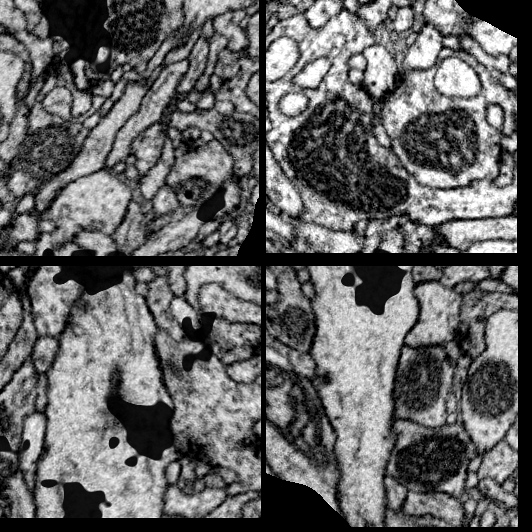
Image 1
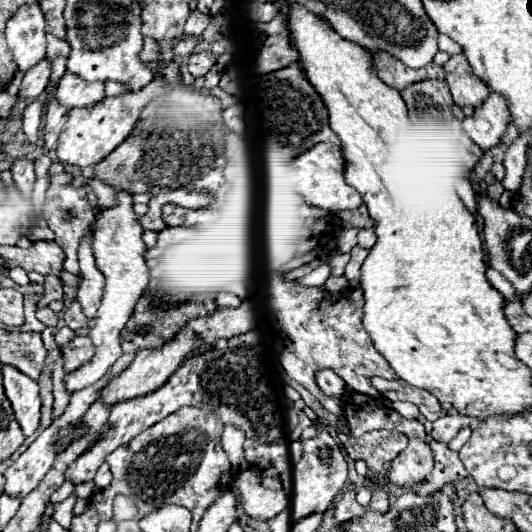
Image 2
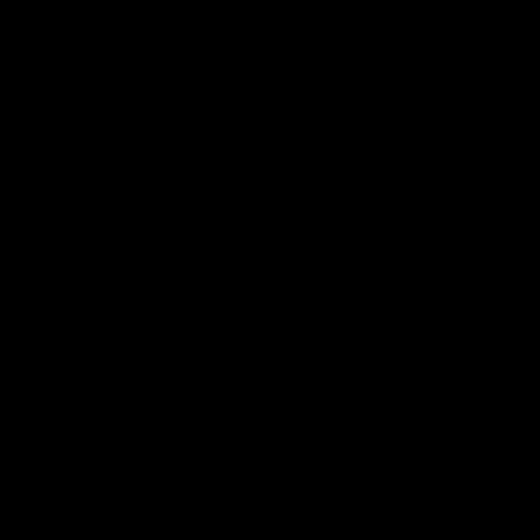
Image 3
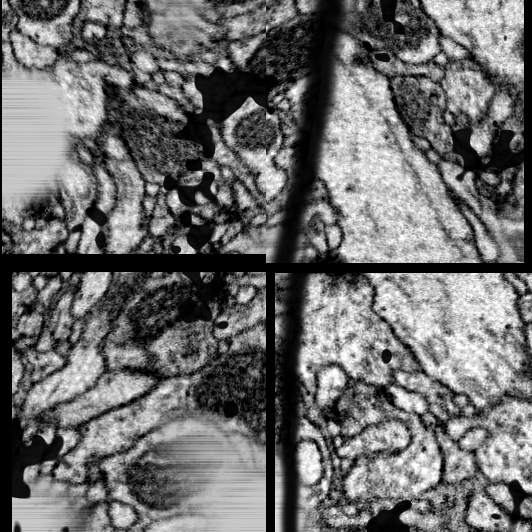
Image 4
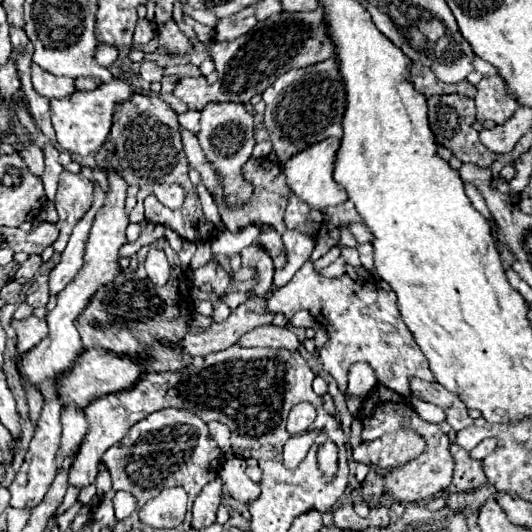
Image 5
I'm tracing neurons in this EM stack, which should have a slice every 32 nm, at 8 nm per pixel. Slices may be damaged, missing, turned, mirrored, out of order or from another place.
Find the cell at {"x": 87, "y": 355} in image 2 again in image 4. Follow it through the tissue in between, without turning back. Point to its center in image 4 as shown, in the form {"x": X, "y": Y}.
{"x": 45, "y": 364}

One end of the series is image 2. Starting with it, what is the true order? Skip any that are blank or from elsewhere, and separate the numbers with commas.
2, 5, 4, 1

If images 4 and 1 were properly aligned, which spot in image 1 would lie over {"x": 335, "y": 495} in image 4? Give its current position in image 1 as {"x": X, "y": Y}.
{"x": 271, "y": 18}

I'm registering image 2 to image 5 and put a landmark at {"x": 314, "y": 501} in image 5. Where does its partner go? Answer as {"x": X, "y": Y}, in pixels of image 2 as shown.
{"x": 315, "y": 498}

